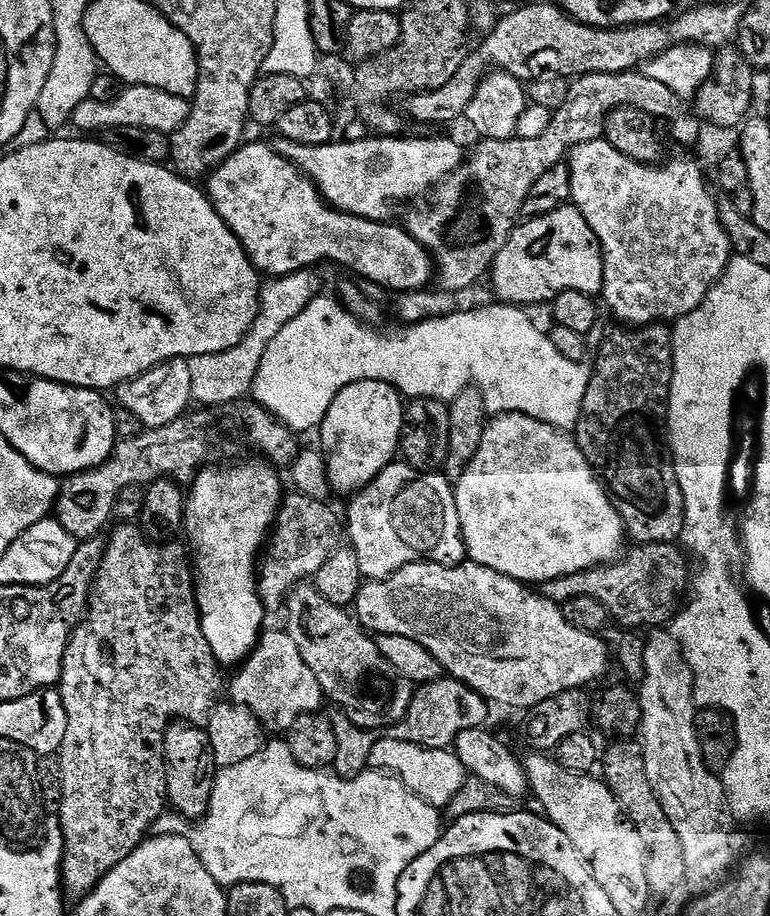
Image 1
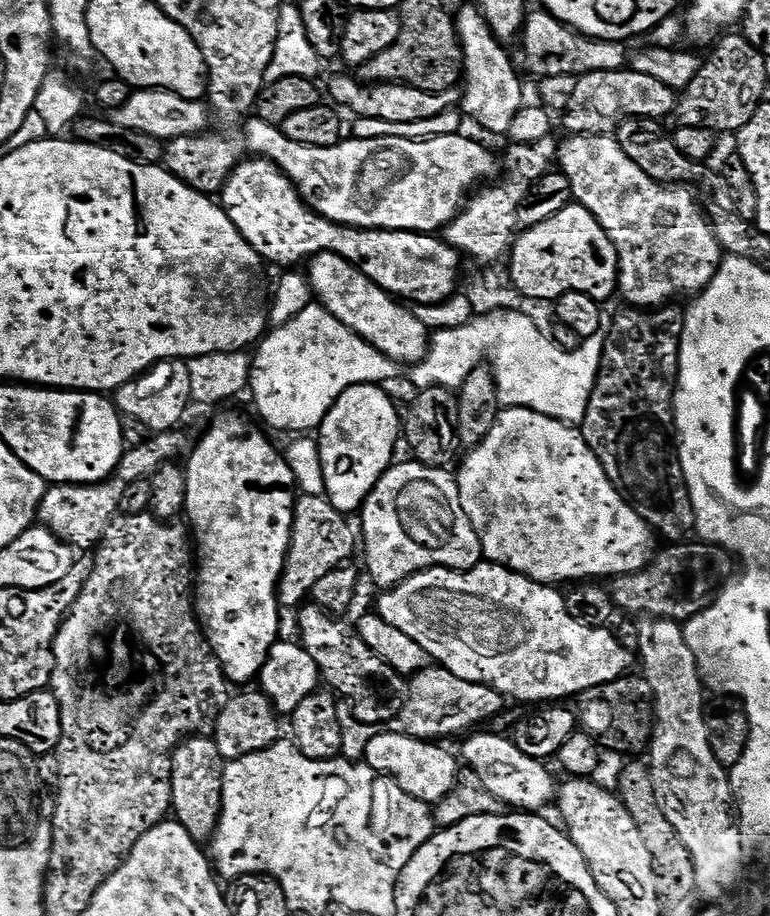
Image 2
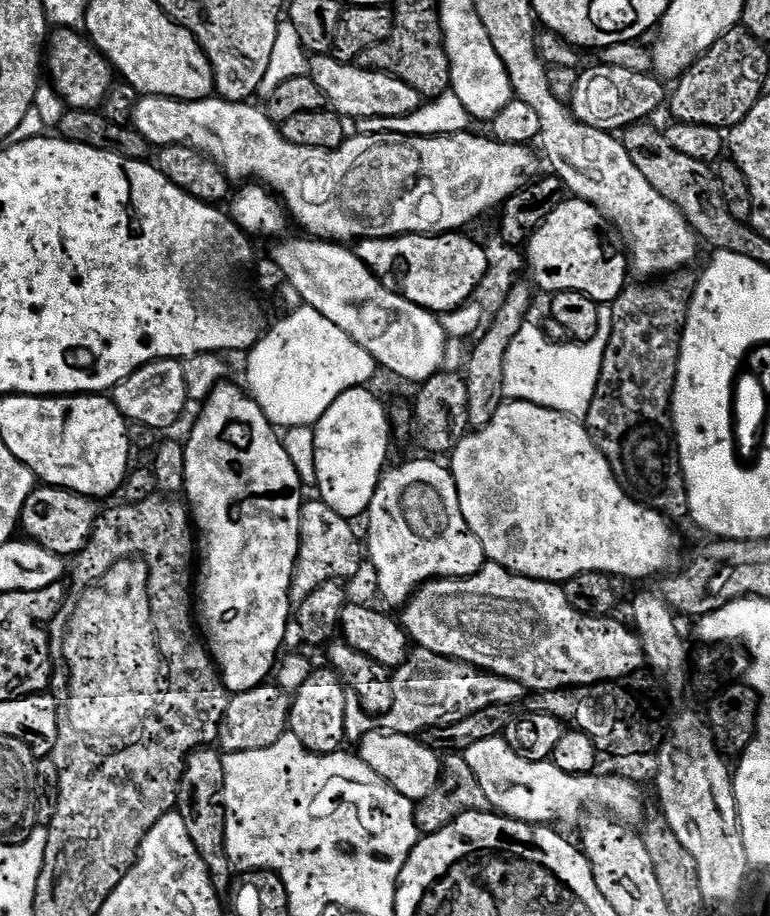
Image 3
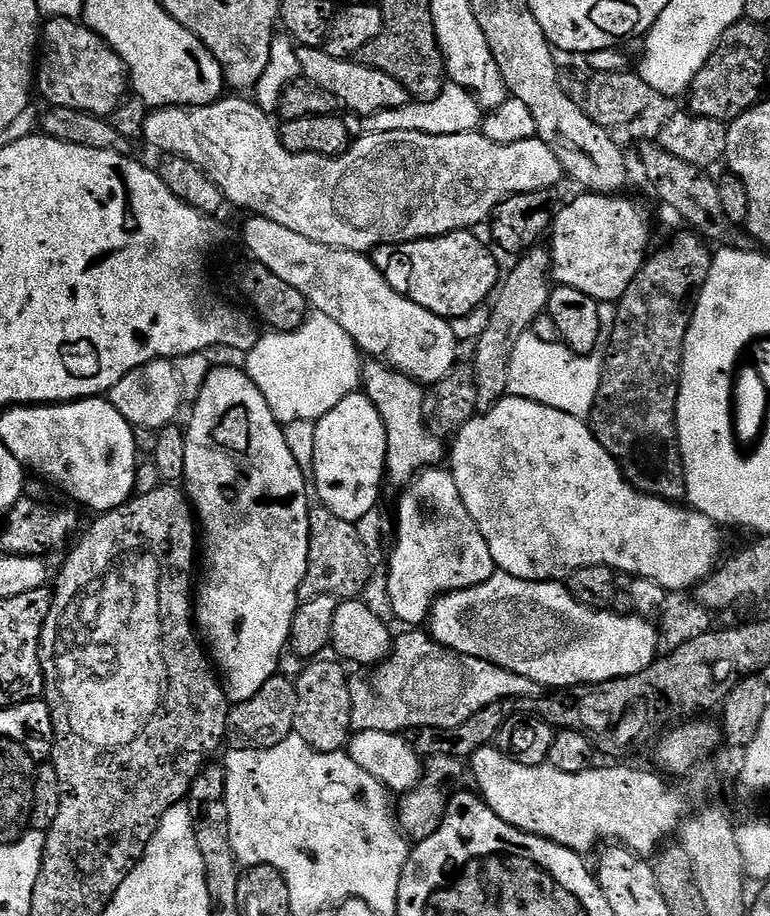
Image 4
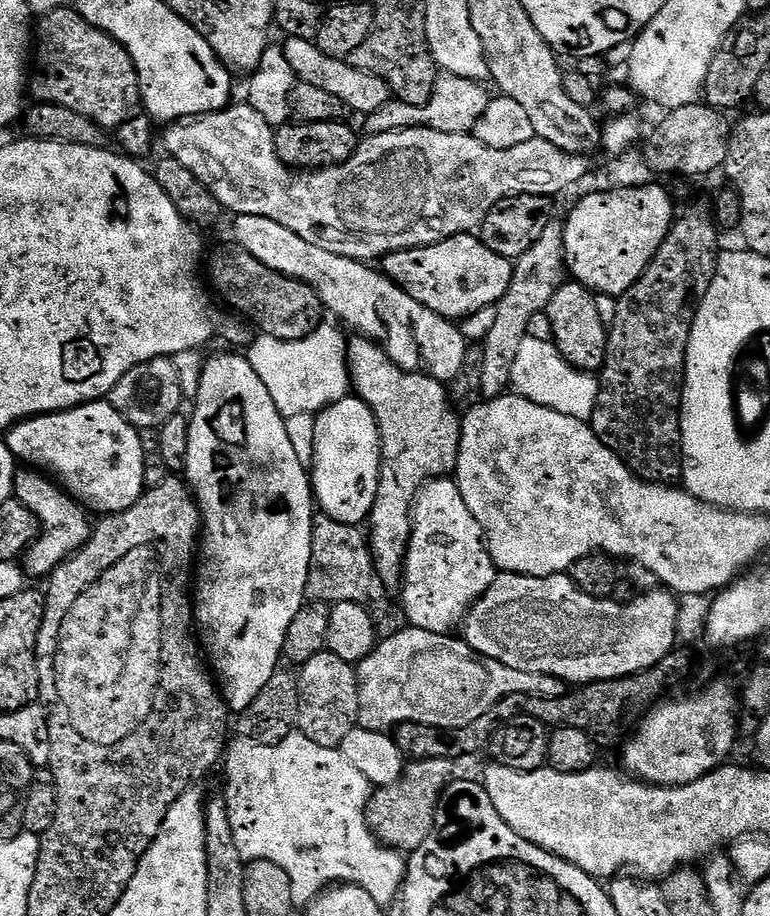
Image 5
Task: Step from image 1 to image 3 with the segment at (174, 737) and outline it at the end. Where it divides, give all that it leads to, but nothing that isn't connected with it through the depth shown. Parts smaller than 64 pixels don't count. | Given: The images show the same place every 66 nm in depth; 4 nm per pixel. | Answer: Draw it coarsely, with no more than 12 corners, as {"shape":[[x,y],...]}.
{"shape":[[217,749],[189,754],[176,810],[221,896],[225,766]]}

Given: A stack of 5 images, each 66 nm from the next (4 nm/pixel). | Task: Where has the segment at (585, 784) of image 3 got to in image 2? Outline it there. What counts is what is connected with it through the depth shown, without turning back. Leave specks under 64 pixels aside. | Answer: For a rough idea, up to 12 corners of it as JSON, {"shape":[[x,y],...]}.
{"shape":[[507,735],[464,744],[471,775],[512,810],[553,803],[558,784]]}

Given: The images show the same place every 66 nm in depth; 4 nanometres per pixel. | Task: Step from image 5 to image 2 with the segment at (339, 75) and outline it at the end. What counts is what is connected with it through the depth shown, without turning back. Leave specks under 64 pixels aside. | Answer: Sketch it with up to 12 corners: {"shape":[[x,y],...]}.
{"shape":[[352,76],[328,84],[353,117],[422,122],[453,111],[459,87],[427,92]]}

